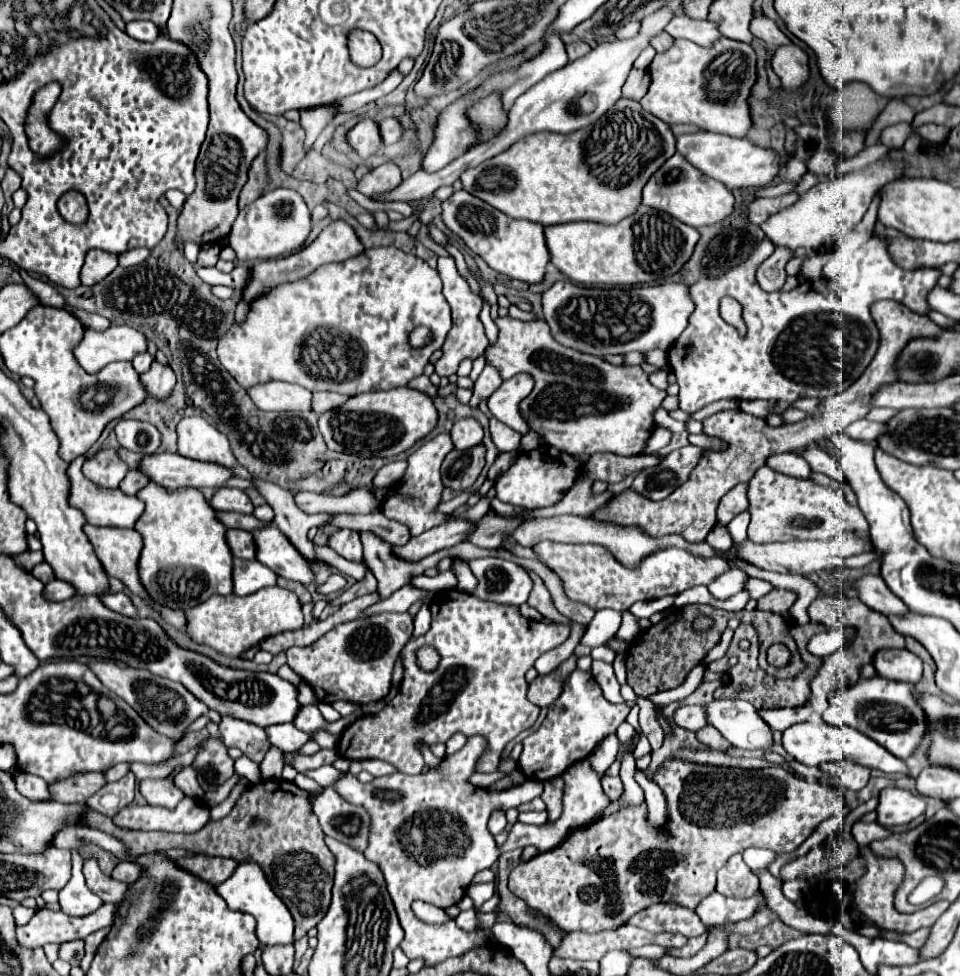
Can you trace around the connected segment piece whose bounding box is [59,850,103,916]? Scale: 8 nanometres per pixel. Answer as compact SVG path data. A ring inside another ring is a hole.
M71 850L73 858L73 876L69 884L59 892L59 904L61 910L69 916L87 916L89 912L95 912L103 900L99 900L85 884L85 876L81 872L83 868L83 858L77 850Z

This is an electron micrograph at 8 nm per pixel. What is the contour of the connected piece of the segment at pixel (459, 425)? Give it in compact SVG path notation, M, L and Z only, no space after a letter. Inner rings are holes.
M463 418L463 420L455 422L455 426L451 430L451 440L453 440L455 450L469 450L469 448L481 444L483 428L479 426L479 422L475 418Z

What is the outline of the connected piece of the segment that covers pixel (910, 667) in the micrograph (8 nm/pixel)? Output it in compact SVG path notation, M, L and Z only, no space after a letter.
M889 648L889 650L879 650L873 656L873 668L877 670L879 676L887 680L915 684L921 678L923 662L907 648L901 648L901 650Z

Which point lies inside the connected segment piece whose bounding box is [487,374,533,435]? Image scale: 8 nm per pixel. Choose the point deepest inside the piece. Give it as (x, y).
(503, 404)

